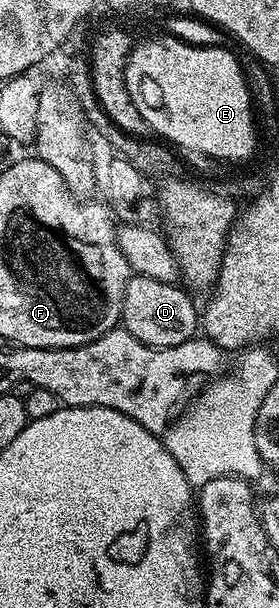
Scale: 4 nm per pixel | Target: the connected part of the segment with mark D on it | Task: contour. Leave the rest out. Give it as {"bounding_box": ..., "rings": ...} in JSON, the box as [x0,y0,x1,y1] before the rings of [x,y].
{"bounding_box":[120,274,199,347],"rings":[[[130,274],[123,293],[120,326],[131,337],[152,347],[174,347],[194,338],[199,331],[199,307],[193,304],[190,292],[177,283],[164,283],[155,277]]]}

